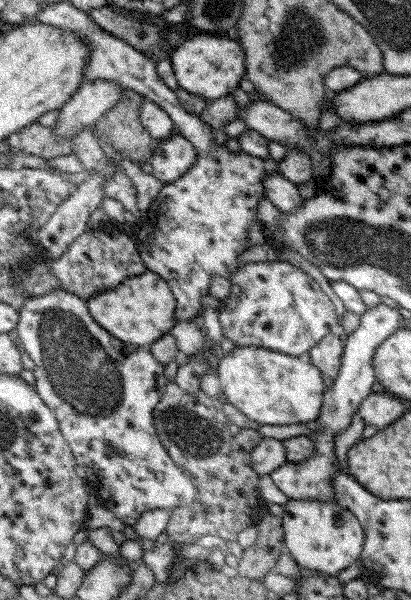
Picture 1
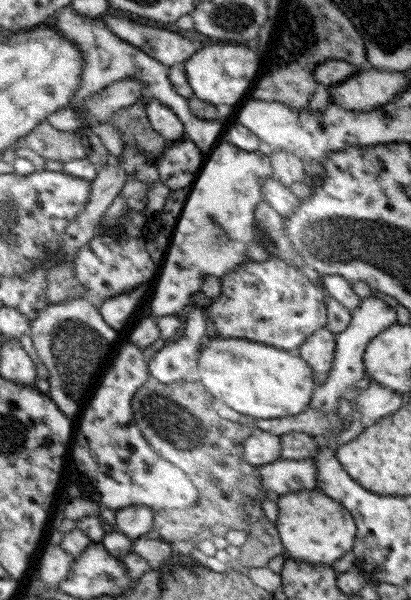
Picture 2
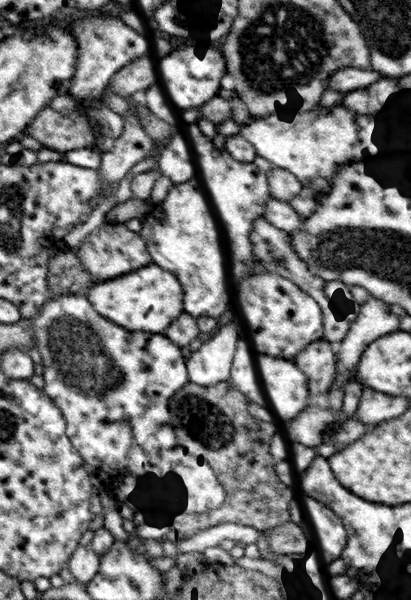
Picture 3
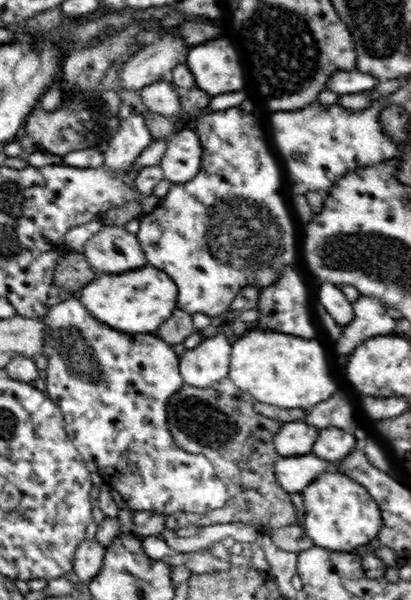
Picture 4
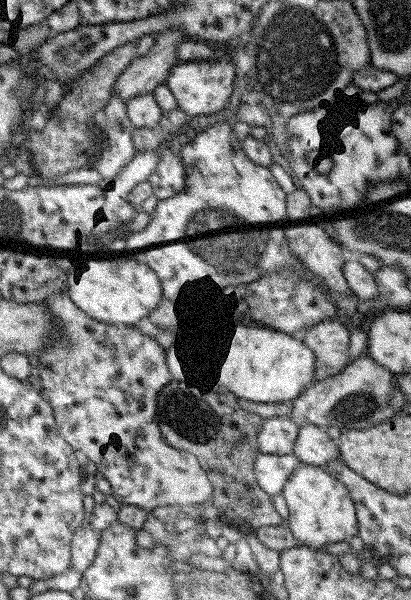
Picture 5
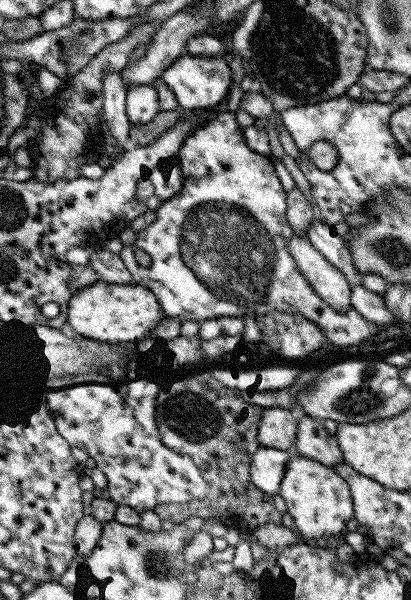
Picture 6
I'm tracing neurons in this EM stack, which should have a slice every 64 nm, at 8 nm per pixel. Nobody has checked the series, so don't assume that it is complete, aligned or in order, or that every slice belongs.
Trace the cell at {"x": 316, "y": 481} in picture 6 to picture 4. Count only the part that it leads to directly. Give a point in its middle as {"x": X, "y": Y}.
{"x": 340, "y": 517}

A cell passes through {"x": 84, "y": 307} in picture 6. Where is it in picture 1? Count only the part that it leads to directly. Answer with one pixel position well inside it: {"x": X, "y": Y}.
{"x": 143, "y": 310}

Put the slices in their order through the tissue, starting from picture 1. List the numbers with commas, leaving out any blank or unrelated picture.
1, 2, 3, 4, 5, 6

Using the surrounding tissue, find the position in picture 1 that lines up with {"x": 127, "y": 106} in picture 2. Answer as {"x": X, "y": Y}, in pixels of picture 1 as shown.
{"x": 116, "y": 101}

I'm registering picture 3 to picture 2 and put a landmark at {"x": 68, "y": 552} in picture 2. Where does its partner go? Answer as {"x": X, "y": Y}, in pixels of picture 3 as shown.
{"x": 92, "y": 558}

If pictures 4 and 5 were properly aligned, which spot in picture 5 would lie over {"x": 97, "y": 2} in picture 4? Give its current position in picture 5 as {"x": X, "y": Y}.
{"x": 86, "y": 16}

